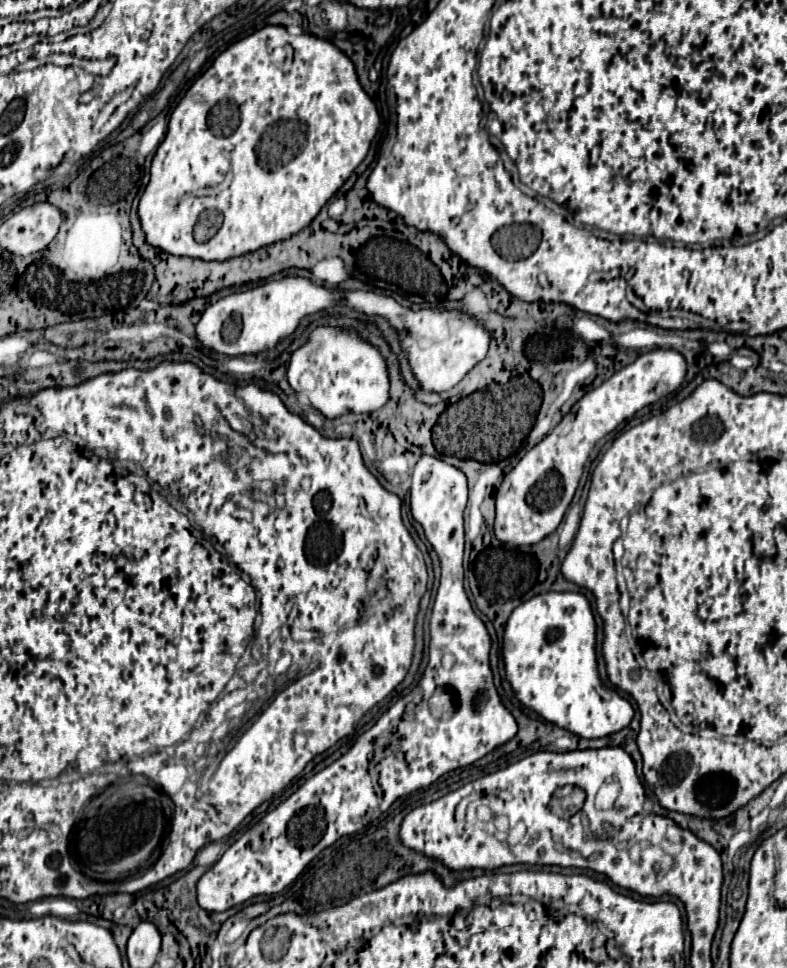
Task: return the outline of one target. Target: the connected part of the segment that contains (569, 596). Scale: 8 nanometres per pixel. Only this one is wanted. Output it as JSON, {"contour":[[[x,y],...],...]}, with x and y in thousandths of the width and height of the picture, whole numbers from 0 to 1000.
{"contour":[[[691,612],[663,622],[643,643],[640,651],[643,698],[663,727],[681,733],[696,746],[704,746],[740,762],[765,762],[793,754],[803,742],[803,727],[780,711],[762,705],[757,682],[757,640],[750,620],[740,612]]]}

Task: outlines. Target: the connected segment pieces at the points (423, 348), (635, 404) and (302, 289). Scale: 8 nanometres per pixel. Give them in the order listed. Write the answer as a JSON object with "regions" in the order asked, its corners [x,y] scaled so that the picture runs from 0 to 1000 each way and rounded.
{"regions":[[[[440,300],[435,308],[445,318],[460,320],[468,326],[488,326],[501,339],[508,341],[511,355],[518,362],[524,384],[534,393],[536,401],[549,405],[564,405],[577,401],[600,380],[610,374],[623,357],[623,341],[600,324],[572,318],[513,318],[493,304],[478,304],[475,300]]],[[[834,360],[816,366],[808,374],[793,378],[780,388],[767,393],[760,401],[745,405],[709,440],[673,463],[663,475],[640,492],[630,508],[630,541],[628,550],[635,560],[666,564],[681,562],[701,552],[722,521],[729,514],[742,477],[747,475],[755,459],[773,446],[783,444],[793,434],[806,430],[813,421],[856,405],[872,388],[872,372],[864,364],[851,360]]],[[[384,285],[335,289],[328,295],[318,295],[310,302],[290,304],[267,314],[249,337],[249,345],[259,357],[272,360],[274,364],[290,368],[325,366],[351,357],[358,349],[368,347],[389,324],[399,324],[417,316],[424,316],[429,312],[429,304],[432,300],[422,302],[414,295],[399,293],[396,289]]]]}

